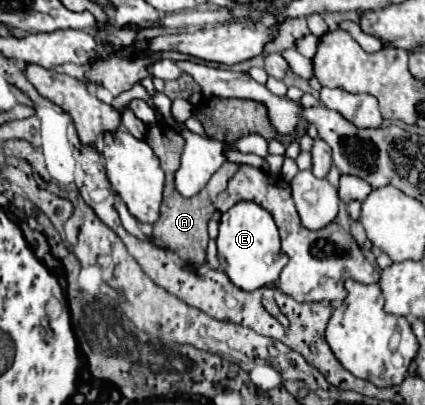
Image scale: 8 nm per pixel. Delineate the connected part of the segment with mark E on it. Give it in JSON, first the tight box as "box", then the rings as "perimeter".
{"box":[218,201,288,291],"perimeter":[[[240,201],[222,213],[218,231],[218,255],[224,259],[224,271],[230,281],[244,291],[272,285],[278,281],[280,271],[288,263],[288,255],[282,253],[278,227],[272,215],[254,201]]]}

